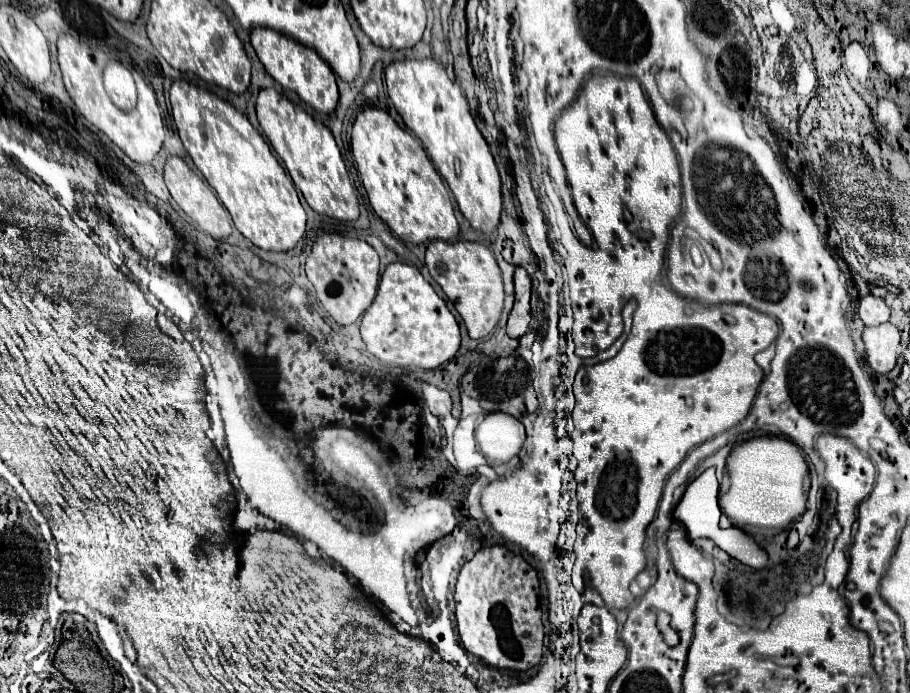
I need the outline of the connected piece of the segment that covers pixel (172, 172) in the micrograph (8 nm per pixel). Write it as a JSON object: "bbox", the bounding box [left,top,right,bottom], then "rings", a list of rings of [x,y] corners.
{"bbox":[165,156,231,240],"rings":[[[169,156],[165,162],[165,184],[173,196],[173,200],[181,206],[181,210],[207,234],[211,234],[215,240],[225,240],[231,234],[231,216],[227,212],[227,208],[221,204],[221,200],[217,198],[217,194],[213,192],[213,188],[199,178],[187,164],[183,158],[179,156]]]}

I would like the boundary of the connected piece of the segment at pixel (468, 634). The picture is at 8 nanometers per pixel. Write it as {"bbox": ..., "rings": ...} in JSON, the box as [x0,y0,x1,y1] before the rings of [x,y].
{"bbox":[455,546,543,670],"rings":[[[505,546],[481,548],[469,562],[463,564],[455,588],[455,616],[461,642],[467,652],[479,656],[493,668],[529,670],[542,659],[543,624],[539,605],[539,578],[521,556],[509,552]]]}

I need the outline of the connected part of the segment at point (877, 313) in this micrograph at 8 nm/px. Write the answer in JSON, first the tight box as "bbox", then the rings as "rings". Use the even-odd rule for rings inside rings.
{"bbox":[859,296,889,326],"rings":[[[865,296],[861,300],[861,306],[859,306],[859,316],[861,320],[865,322],[865,326],[877,326],[881,322],[887,322],[889,320],[889,306],[885,304],[883,298],[877,298],[877,296]]]}

